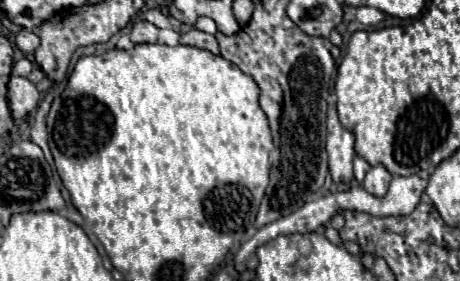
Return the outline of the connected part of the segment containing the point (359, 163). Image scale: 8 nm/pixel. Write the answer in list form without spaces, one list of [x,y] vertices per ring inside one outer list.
[[[356,155],[356,157],[354,157],[354,175],[356,175],[356,181],[358,181],[358,183],[362,183],[362,179],[364,179],[364,175],[366,175],[368,169],[370,169],[368,161],[366,161],[364,157]]]

